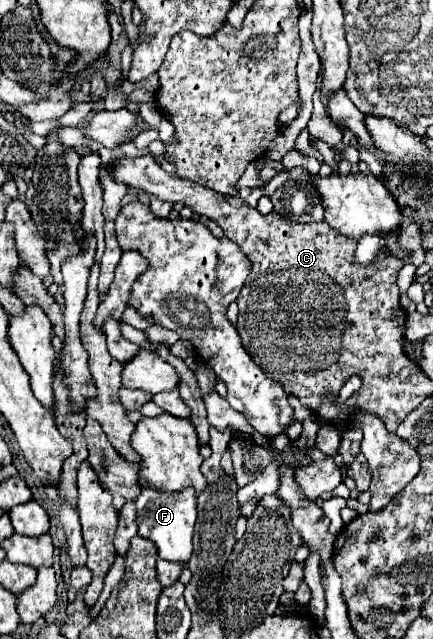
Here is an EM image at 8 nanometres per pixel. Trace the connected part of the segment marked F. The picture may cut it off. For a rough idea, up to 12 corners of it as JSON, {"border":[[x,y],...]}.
{"border":[[194,488],[136,500],[138,534],[158,556],[188,564]]}

